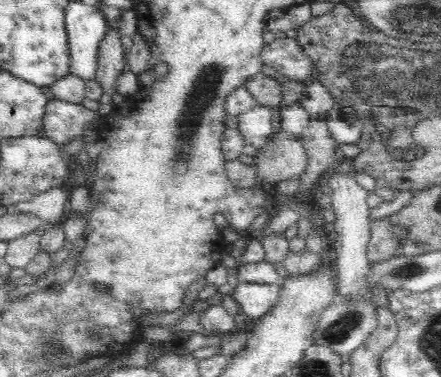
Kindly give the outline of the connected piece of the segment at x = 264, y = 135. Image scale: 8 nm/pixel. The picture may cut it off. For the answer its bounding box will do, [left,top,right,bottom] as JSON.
[239,103,273,149]

